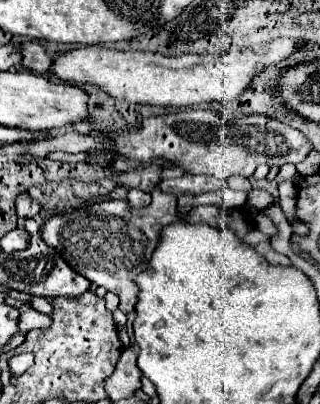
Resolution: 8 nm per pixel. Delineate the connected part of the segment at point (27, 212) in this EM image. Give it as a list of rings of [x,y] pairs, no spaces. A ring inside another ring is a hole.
[[[22,193],[16,199],[16,209],[20,217],[34,217],[40,213],[40,203],[36,203],[28,193]]]

